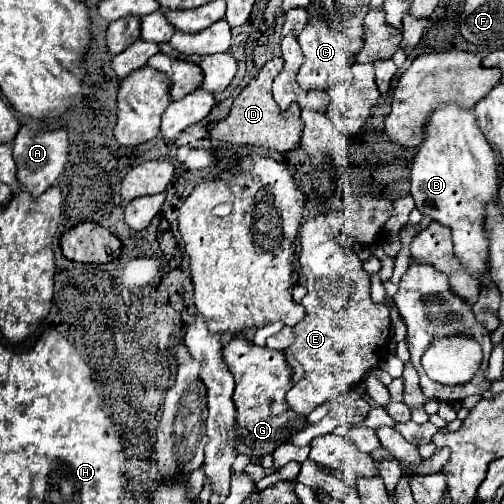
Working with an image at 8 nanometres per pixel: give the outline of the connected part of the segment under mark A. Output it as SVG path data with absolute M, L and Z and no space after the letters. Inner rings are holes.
M21 128L13 140L13 160L17 164L17 182L27 188L33 198L39 198L63 172L67 162L67 130Z

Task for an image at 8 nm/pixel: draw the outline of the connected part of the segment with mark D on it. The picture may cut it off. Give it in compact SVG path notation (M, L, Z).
M281 58L269 60L259 70L259 76L253 82L249 82L247 88L233 100L233 108L231 108L229 116L223 122L219 122L211 132L213 150L219 150L219 148L215 148L217 144L233 144L233 146L261 146L261 148L285 154L299 146L299 132L303 128L303 122L287 120L271 96L271 84L273 84L275 76L281 72L281 68L283 68Z

